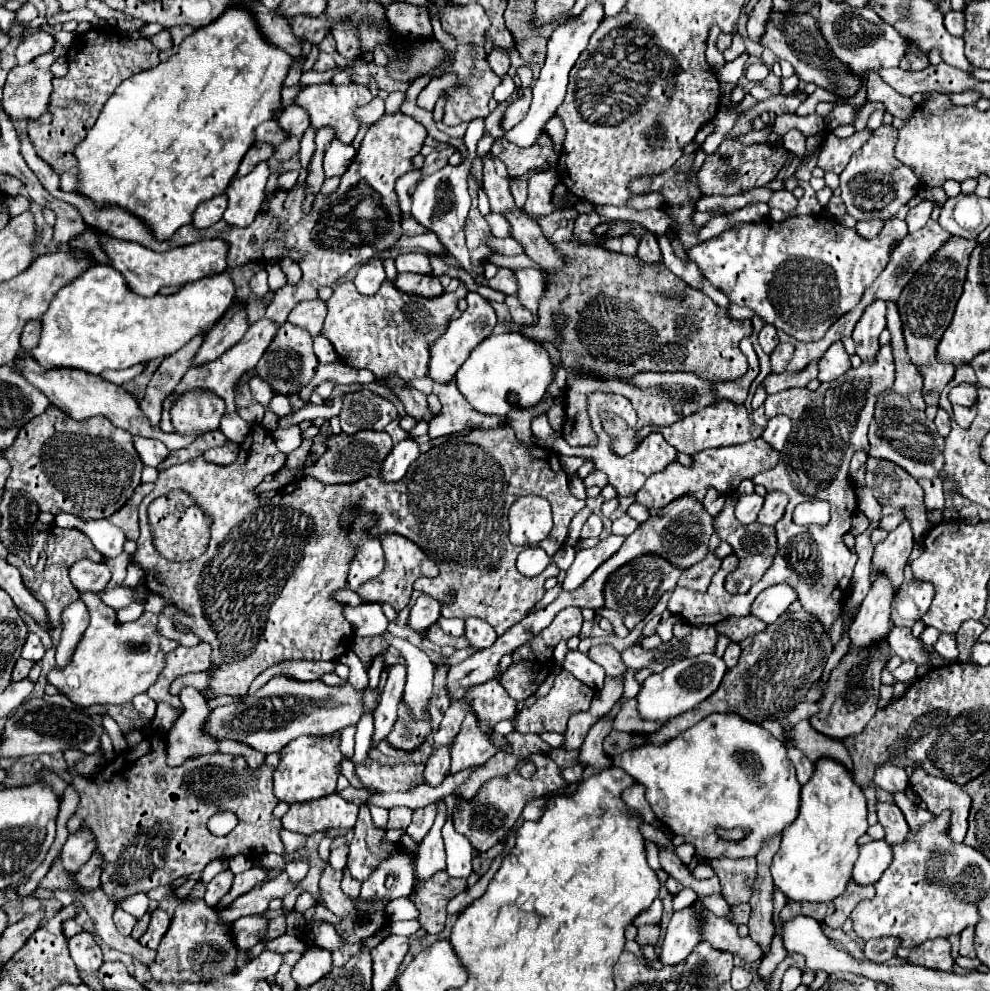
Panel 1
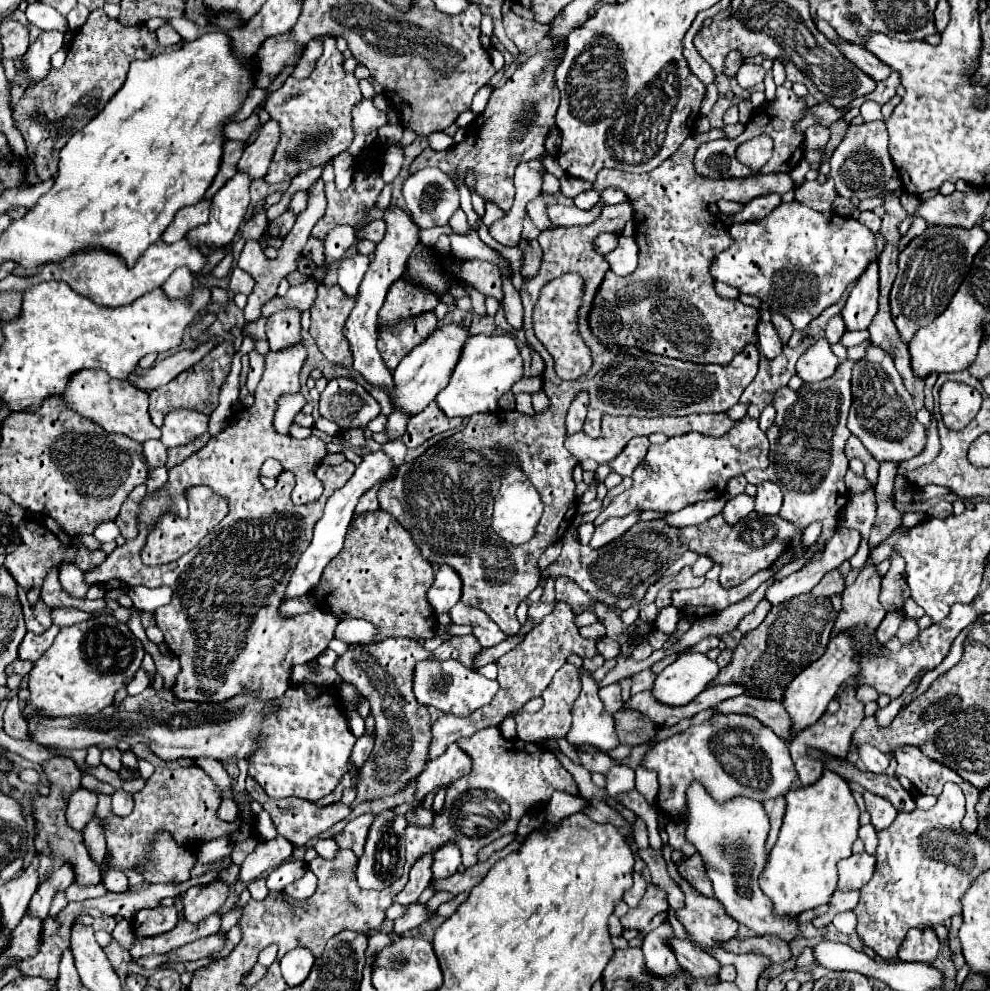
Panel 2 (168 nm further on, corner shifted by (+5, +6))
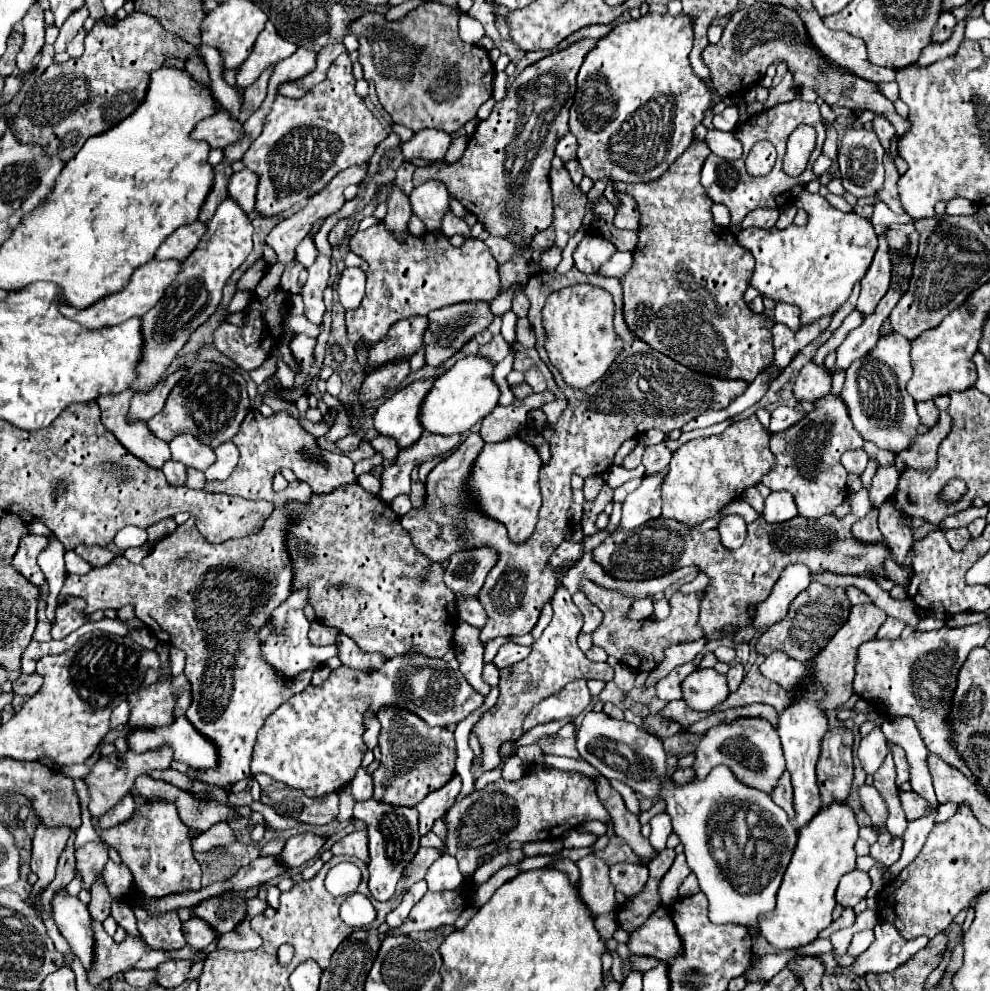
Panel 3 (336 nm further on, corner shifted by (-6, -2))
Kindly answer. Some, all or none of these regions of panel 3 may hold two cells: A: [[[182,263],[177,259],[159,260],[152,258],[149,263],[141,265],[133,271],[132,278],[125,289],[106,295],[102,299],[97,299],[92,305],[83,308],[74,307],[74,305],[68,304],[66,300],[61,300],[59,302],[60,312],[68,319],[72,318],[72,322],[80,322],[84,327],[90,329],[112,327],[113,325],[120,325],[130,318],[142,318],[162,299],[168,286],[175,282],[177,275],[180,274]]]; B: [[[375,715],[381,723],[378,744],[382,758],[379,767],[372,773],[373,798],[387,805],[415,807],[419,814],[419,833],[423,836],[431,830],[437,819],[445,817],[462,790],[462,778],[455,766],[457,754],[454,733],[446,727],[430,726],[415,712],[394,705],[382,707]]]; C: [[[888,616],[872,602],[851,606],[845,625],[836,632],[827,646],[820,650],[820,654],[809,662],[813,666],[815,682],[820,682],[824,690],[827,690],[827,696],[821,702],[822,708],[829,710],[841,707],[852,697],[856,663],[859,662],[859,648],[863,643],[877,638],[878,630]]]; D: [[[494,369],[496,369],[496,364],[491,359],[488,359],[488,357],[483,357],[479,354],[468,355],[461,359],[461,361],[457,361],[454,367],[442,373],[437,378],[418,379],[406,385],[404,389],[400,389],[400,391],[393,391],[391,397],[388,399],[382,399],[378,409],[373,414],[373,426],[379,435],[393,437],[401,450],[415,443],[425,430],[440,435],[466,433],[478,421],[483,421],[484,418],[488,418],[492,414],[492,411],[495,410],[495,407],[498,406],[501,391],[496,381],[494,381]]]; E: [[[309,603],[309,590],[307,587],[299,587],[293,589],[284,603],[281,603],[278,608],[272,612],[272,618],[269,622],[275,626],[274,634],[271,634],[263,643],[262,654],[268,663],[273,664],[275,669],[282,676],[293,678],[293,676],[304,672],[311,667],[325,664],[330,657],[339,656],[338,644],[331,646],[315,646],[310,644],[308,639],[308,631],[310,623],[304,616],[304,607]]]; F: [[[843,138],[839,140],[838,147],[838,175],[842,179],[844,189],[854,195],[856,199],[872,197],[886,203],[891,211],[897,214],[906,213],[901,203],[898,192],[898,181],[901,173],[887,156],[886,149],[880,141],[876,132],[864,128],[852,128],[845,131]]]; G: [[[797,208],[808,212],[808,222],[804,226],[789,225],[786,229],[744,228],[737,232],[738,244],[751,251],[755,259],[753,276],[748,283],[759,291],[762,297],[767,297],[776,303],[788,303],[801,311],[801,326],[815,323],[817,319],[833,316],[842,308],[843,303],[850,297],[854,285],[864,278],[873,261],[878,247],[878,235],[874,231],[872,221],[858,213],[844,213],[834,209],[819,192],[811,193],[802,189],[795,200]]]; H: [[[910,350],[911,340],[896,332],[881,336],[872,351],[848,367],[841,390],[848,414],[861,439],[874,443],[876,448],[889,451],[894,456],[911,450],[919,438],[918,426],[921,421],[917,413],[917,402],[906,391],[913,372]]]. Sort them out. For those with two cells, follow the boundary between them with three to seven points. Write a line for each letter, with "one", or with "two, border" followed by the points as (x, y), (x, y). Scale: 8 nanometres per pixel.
A: one
B: two, border (456, 773), (441, 786), (432, 790), (416, 807)
C: one
D: two, border (436, 378), (423, 399), (420, 410), (419, 420), (425, 429)
E: one
F: two, border (886, 154), (884, 156), (884, 180), (879, 188), (877, 198)
G: one
H: one

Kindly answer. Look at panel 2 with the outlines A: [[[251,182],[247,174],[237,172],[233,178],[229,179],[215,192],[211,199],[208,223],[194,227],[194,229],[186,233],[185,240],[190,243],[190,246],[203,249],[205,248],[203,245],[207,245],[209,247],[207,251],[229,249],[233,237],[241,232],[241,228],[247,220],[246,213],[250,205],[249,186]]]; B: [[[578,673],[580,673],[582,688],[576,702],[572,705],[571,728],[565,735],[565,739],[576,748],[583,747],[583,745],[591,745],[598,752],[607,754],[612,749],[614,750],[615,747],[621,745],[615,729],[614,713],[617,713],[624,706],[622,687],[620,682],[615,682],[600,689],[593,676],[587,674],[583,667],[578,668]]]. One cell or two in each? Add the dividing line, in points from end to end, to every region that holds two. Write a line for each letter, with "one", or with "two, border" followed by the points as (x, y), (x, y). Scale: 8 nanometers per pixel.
A: one
B: two, border (599, 688), (597, 691), (598, 697), (604, 707), (613, 714)

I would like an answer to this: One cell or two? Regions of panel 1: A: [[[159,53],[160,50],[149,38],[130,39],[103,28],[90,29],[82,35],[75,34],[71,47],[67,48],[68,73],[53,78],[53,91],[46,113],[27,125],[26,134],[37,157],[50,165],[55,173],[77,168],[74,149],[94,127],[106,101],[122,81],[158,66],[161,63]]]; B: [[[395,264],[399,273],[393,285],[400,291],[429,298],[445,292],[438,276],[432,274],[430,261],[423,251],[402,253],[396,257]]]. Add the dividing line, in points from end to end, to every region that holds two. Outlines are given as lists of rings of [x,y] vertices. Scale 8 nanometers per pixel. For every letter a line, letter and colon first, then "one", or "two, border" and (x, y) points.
A: one
B: two, border (399, 273), (408, 271), (431, 274)

